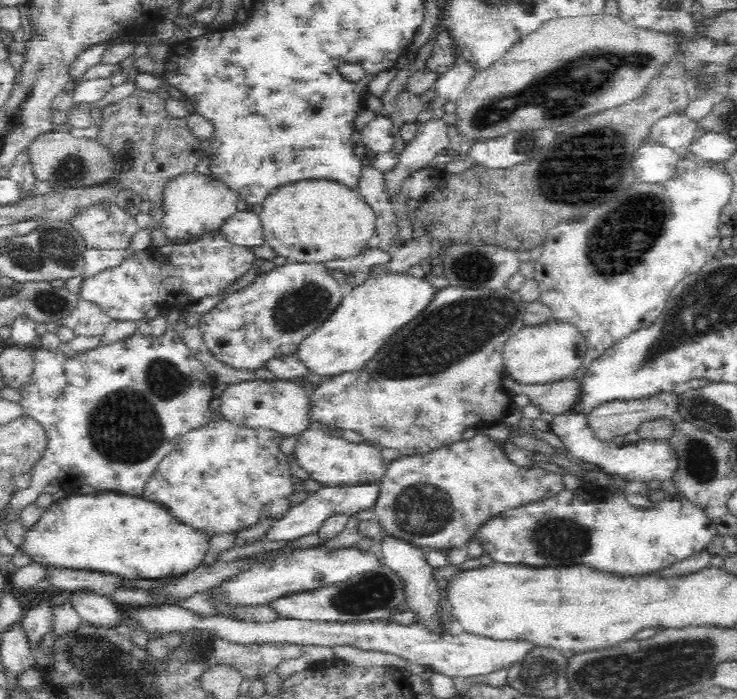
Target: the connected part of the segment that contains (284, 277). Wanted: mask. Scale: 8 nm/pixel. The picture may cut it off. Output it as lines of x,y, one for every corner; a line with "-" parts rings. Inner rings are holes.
300,261
284,266
268,267
259,274
252,284
243,286
238,292
228,294
198,322
202,343
220,364
234,370
258,370
266,367
268,360
296,355
300,344
311,336
324,321
328,321
343,300
341,286
330,276
325,264
302,263

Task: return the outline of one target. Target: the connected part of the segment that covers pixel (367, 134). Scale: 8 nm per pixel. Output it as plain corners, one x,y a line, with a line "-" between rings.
388,115
376,116
361,130
363,144
372,152
392,150
396,127

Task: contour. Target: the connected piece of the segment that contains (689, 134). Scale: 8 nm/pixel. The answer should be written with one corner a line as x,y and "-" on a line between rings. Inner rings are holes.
684,113
659,118
650,128
647,138
670,149
688,147
701,132
700,126

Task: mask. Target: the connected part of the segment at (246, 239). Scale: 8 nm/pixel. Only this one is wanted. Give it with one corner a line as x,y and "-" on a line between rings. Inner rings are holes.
249,208
236,212
218,231
222,231
228,241
238,246
256,248
265,244
259,216

